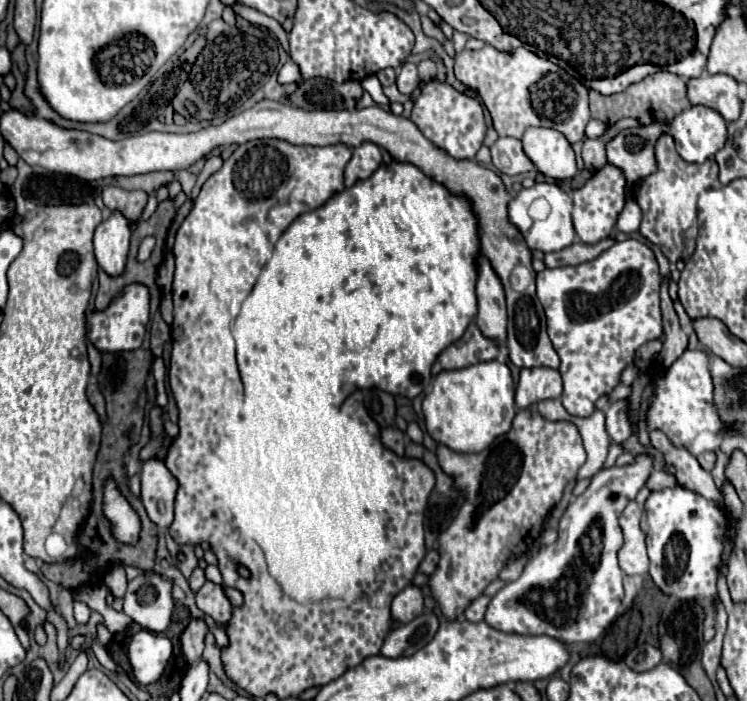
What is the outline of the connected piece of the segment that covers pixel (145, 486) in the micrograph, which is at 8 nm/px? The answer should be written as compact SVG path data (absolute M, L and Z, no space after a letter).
M149 459L141 469L141 501L149 519L167 529L173 523L173 501L177 479L169 473L163 459Z

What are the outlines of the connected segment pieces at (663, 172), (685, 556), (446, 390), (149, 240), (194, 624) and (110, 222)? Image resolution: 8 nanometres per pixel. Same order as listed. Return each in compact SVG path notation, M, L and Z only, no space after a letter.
M667 133L661 135L655 143L655 159L657 171L647 175L635 191L635 201L643 211L639 231L647 241L651 241L663 251L669 263L677 263L683 257L687 237L693 235L693 243L697 239L697 201L699 195L717 181L719 169L715 159L705 161L701 165L685 163L675 151L673 137Z
M681 485L653 491L645 501L641 531L649 553L649 577L667 597L699 603L705 613L717 613L717 579L721 573L723 541L727 533L727 509Z
M485 361L465 369L441 371L433 389L422 402L427 433L441 445L459 453L477 453L489 447L499 435L509 431L515 417L513 377L505 363Z
M145 237L145 239L141 241L141 245L139 245L137 261L147 261L149 255L151 255L151 251L153 251L153 247L155 247L155 237Z
M193 618L185 627L185 631L181 635L181 649L183 649L187 663L195 663L201 659L205 633L207 633L207 627L205 627L203 619Z
M111 211L111 217L95 229L95 257L99 267L109 275L119 275L123 271L129 251L129 237L129 221L121 215L121 211Z

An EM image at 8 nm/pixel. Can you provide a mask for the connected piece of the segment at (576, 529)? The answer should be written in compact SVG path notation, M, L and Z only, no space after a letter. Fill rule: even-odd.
M649 453L635 455L631 465L601 469L587 491L565 509L557 541L531 557L523 573L491 599L485 621L505 633L547 635L567 645L595 641L615 621L623 599L623 571L617 563L623 535L617 519L651 471Z

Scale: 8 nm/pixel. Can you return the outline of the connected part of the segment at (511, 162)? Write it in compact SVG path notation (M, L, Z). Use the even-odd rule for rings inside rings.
M499 137L491 145L491 159L497 171L505 175L519 175L535 169L529 157L523 153L521 141L513 137Z

